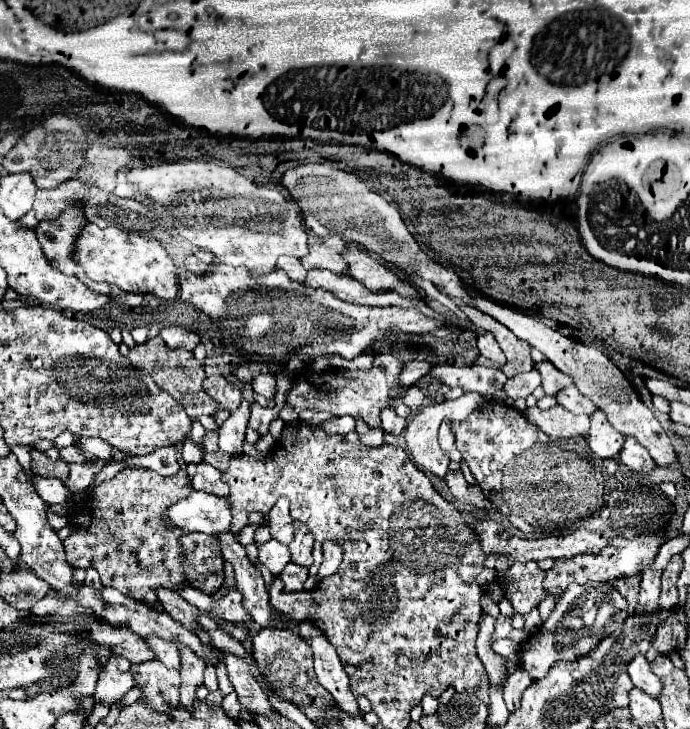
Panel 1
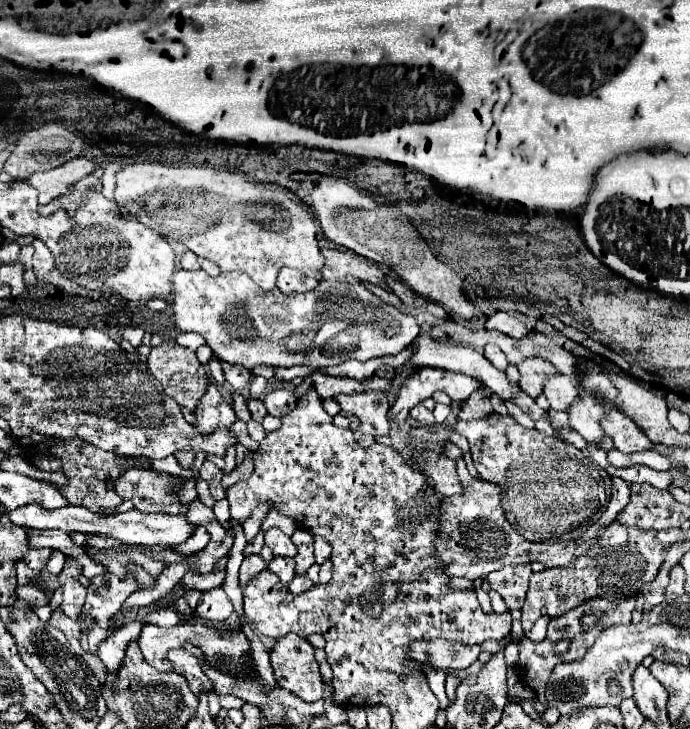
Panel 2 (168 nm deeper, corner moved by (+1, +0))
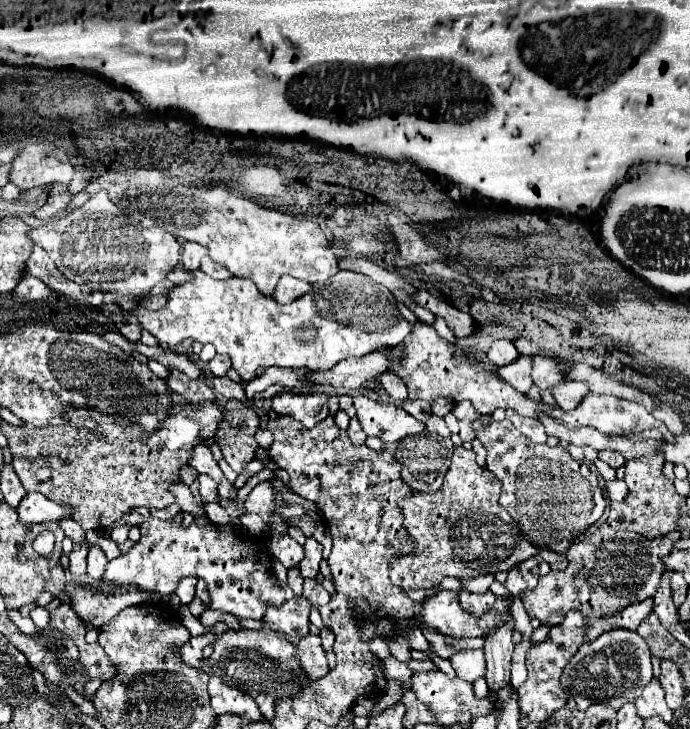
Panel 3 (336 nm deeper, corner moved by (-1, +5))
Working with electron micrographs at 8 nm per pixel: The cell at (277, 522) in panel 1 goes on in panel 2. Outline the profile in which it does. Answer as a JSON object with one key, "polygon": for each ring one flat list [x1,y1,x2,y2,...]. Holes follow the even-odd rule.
{"polygon":[[271,528,265,532,265,544,271,548,275,556,293,558,297,554,297,546,293,544,293,540,287,534,283,534,279,528]]}

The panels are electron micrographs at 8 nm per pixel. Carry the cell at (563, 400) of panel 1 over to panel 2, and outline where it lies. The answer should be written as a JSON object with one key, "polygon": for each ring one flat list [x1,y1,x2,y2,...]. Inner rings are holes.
{"polygon":[[563,374,545,380,543,394,547,396,549,406,555,410,567,410,569,402,573,402,573,398,579,398,579,390]]}

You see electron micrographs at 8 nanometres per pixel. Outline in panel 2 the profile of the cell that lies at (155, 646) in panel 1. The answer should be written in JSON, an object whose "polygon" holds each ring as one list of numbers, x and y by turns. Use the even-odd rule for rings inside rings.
{"polygon":[[171,650,169,652,169,660,175,666,175,672,185,674,185,678,189,680,189,688,199,696,199,692,211,692,213,684,211,680,205,676,203,668,201,668,201,660,193,654,189,654,187,650]]}

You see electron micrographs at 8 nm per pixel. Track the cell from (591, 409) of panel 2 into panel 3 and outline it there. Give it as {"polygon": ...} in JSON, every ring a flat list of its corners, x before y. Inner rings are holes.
{"polygon":[[563,381,559,385,553,387,553,395,555,395,555,401,557,405,563,409,563,411,571,411,571,409,577,409,579,401,583,401,583,397,589,393,587,385,585,383,579,383,579,381]]}

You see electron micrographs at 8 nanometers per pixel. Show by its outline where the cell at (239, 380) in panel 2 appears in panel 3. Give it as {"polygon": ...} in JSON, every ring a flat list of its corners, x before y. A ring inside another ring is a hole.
{"polygon":[[215,355,215,357,209,361,209,371,211,371,215,377,223,377,223,375,227,375,229,369,231,369,231,361,229,361,229,357]]}

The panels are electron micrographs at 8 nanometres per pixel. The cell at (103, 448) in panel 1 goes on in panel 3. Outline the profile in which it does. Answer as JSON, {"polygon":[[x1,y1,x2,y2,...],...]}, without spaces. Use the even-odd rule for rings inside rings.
{"polygon":[[199,475,199,493,203,501,217,501,217,483,207,475]]}

